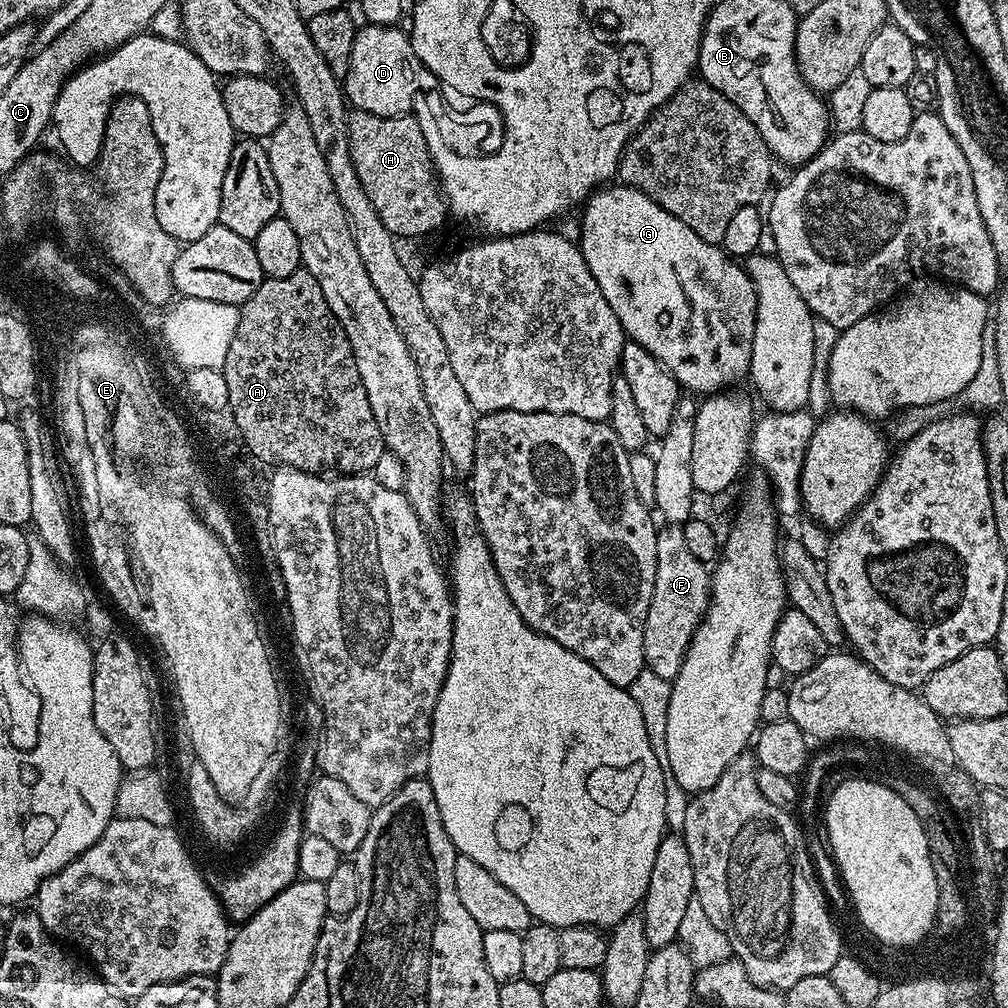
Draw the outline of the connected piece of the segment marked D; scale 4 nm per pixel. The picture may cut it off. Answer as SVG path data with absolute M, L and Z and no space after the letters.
M365 23L354 38L354 50L350 50L350 66L342 77L342 87L347 103L353 109L378 114L379 116L406 116L413 111L418 95L416 89L416 68L421 67L420 60L414 54L411 35L403 32L400 26L378 26Z

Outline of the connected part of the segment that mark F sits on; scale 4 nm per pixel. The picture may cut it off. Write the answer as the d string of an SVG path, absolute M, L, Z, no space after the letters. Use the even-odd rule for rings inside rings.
M663 525L656 533L655 540L655 584L651 595L650 610L647 611L646 626L643 628L643 654L647 671L658 674L658 678L676 679L678 670L684 661L684 654L696 633L696 627L708 610L711 596L711 575L707 565L698 562L694 554L687 549L683 527Z

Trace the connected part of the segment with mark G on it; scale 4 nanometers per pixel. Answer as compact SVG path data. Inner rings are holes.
M627 186L612 187L601 187L593 192L583 205L582 213L584 212L584 216L582 215L582 227L578 243L580 253L586 258L586 264L590 266L590 272L594 274L602 294L606 294L606 302L610 302L610 310L614 310L614 314L618 314L618 322L622 322L625 337L631 343L650 350L650 354L654 354L654 358L658 358L658 362L662 362L662 366L666 366L666 370L670 370L670 374L674 374L674 378L680 383L681 389L687 390L689 393L719 394L736 386L732 384L740 384L743 380L745 383L749 379L748 367L752 353L754 326L756 325L756 291L754 290L754 282L748 277L747 271L741 265L739 268L736 265L739 263L728 255L722 247L710 242L702 242L702 238L698 238L698 234L694 234L694 230L690 230L690 226L686 226L686 222L682 222L678 218L674 218L674 214L662 210L662 206L658 206L658 202L646 198L646 194Z

